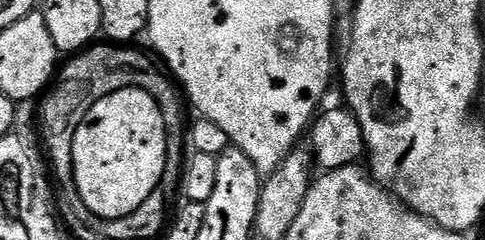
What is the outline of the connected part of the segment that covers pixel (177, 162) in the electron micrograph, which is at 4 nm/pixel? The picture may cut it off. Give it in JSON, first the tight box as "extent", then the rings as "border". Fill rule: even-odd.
{"extent":[62,43,186,179],"border":[[[120,43],[100,44],[93,44],[91,47],[63,62],[62,68],[66,70],[66,77],[80,77],[80,79],[74,79],[74,81],[66,81],[66,85],[84,85],[84,105],[82,106],[82,111],[87,113],[90,111],[90,99],[94,99],[94,97],[100,101],[106,99],[110,95],[114,95],[114,91],[122,91],[120,85],[124,86],[125,89],[130,89],[130,79],[134,83],[138,83],[138,89],[151,93],[152,98],[155,99],[162,111],[164,122],[168,128],[168,162],[164,168],[164,176],[168,179],[171,179],[171,177],[172,179],[179,178],[181,168],[186,160],[186,141],[184,138],[186,121],[184,125],[184,109],[180,106],[181,94],[178,92],[177,86],[159,68],[155,73],[152,73],[152,70],[158,67],[158,65],[151,56],[146,55],[144,60],[140,61],[140,69],[136,69],[136,65],[128,65],[128,61],[116,61],[116,57],[112,57],[112,53],[120,53],[120,57],[128,57],[128,47]],[[88,89],[92,89],[92,93],[88,93]]]}

